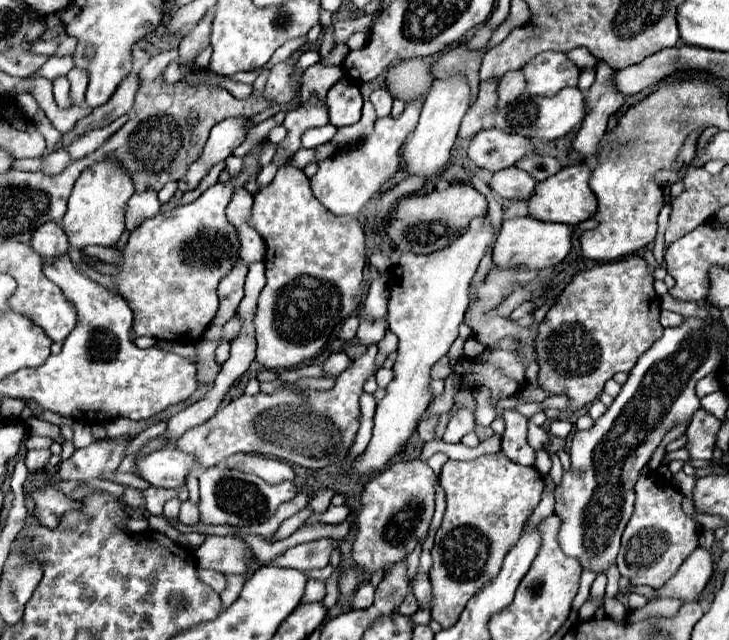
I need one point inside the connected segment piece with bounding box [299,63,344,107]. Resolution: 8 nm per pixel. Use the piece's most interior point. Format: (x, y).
(317, 79)

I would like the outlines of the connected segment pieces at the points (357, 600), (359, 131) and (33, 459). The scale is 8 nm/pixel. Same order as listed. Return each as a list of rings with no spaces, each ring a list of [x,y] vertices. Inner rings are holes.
[[[362,585],[352,599],[352,607],[354,609],[366,609],[366,607],[372,605],[372,599],[374,599],[374,587],[372,585]]]
[[[364,101],[364,107],[362,107],[362,117],[358,123],[354,125],[348,125],[348,127],[340,127],[338,133],[334,135],[332,143],[342,147],[342,145],[348,145],[348,143],[356,143],[360,139],[364,139],[372,127],[374,127],[374,121],[376,121],[376,111],[374,111],[374,105],[370,101]]]
[[[50,449],[28,451],[28,455],[26,455],[28,473],[34,475],[34,473],[38,473],[38,471],[44,471],[44,469],[46,469],[46,463],[48,463],[48,457],[50,457]]]

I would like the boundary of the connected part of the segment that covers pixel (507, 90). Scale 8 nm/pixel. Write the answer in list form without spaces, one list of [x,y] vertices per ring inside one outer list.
[[[516,69],[506,73],[500,79],[500,87],[498,87],[498,107],[504,107],[504,103],[516,101],[524,91],[526,91],[526,77],[522,75],[522,71]]]

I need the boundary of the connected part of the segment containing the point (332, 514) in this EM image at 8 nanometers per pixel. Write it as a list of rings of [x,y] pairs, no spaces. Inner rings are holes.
[[[330,505],[322,515],[312,515],[308,519],[308,523],[314,523],[314,521],[320,521],[320,523],[342,523],[348,515],[350,515],[350,507],[346,507],[346,505],[342,505],[342,507]]]

